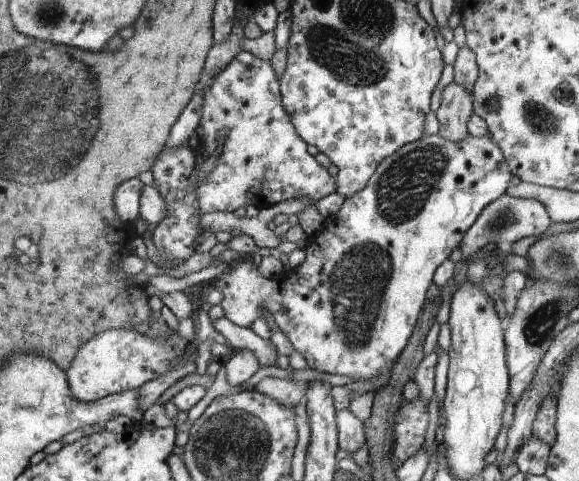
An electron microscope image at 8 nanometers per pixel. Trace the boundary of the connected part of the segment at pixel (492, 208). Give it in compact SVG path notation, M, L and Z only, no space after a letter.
M504 193L480 211L476 223L468 230L460 247L462 261L470 259L481 249L505 251L512 243L520 243L520 239L528 239L528 236L533 235L535 239L540 239L540 235L548 235L548 227L552 227L552 219L543 203L536 199L512 197Z

